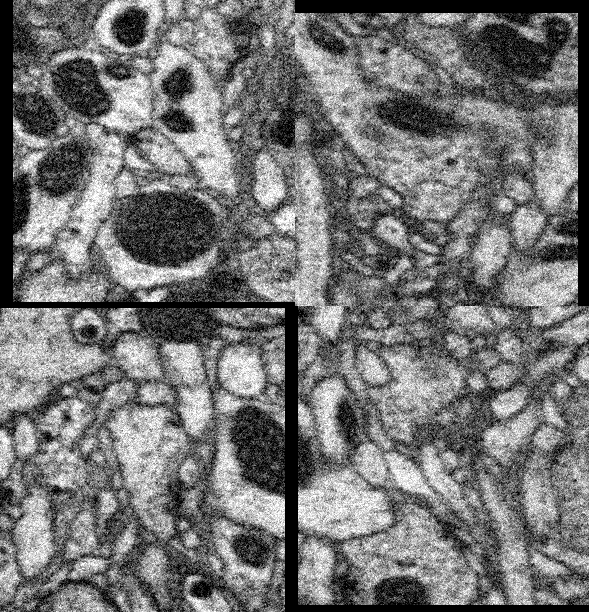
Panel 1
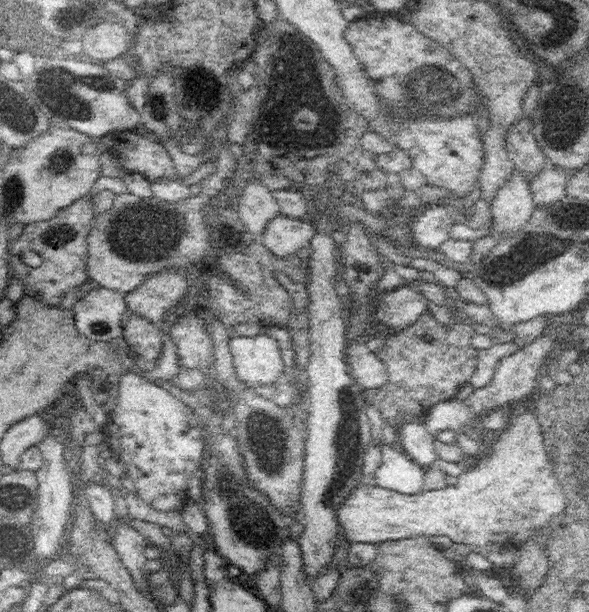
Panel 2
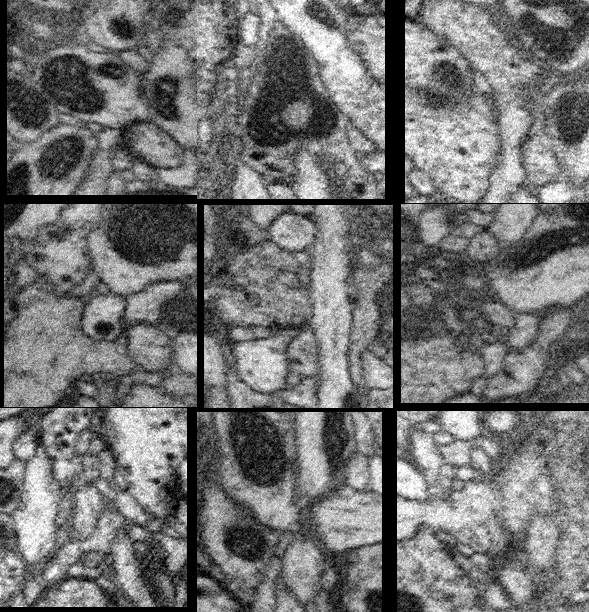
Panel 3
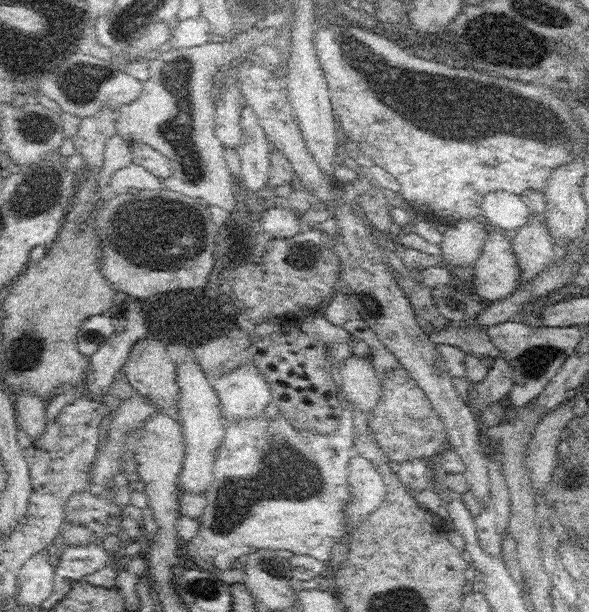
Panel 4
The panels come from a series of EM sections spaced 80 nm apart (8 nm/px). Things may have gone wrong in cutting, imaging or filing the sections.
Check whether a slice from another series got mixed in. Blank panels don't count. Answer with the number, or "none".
none

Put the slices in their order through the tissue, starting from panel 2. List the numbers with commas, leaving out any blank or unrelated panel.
2, 3, 1, 4

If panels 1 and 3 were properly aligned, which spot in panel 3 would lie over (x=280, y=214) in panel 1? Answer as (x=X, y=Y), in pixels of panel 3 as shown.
(x=276, y=219)

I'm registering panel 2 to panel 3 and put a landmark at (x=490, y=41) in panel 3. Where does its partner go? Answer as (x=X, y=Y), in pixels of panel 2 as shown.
(x=478, y=43)

